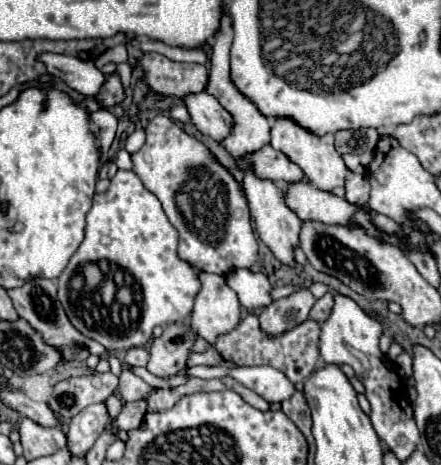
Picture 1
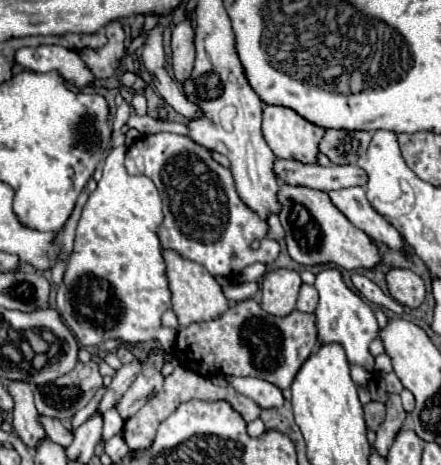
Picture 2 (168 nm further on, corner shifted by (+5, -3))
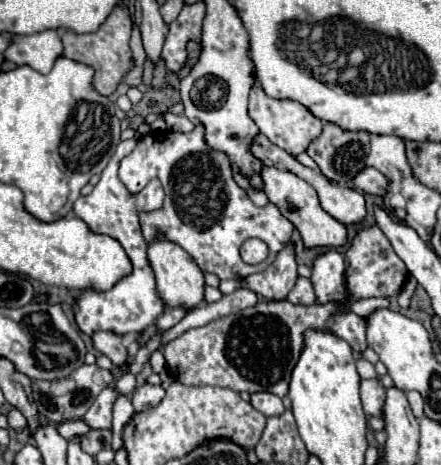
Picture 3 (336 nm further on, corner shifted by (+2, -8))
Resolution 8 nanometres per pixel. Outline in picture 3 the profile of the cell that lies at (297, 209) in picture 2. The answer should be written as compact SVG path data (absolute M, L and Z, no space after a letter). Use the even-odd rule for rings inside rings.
M263 166L261 168L261 182L263 182L263 192L267 194L267 198L277 204L277 208L281 210L281 214L291 220L295 224L295 228L301 232L305 246L315 248L315 246L327 246L327 248L335 248L335 246L343 246L347 242L347 228L333 220L333 216L329 216L319 200L317 200L317 192L311 184L307 184L305 180L301 180L299 176L285 172L285 170L277 170L273 166Z

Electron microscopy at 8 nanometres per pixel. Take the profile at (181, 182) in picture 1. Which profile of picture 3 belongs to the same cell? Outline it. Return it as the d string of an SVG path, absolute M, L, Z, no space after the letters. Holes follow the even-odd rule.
M197 124L191 132L149 132L137 140L135 150L121 160L119 180L131 194L137 194L141 192L141 182L149 182L155 176L163 182L165 202L159 210L139 212L145 240L153 240L157 230L161 230L167 240L187 250L201 270L213 272L221 280L243 280L253 272L265 270L291 238L293 224L275 204L269 202L259 208L249 200L247 192L237 186L229 156L207 146L203 124ZM247 238L261 238L269 246L269 256L261 264L251 266L241 260L239 248Z

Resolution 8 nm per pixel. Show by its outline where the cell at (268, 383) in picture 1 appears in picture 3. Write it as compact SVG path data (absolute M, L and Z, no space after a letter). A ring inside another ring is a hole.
M255 392L251 396L251 404L255 410L259 410L265 416L279 416L285 412L281 398L273 396L271 392Z

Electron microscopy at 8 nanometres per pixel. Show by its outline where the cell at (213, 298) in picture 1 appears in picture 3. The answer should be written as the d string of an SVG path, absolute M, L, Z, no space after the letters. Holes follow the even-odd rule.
M157 234L147 246L147 260L149 260L153 274L155 274L157 292L171 308L183 304L191 310L199 302L203 302L203 288L205 288L203 272L201 272L201 268L197 268L195 260L179 244L169 242L167 238L163 238L163 234Z

